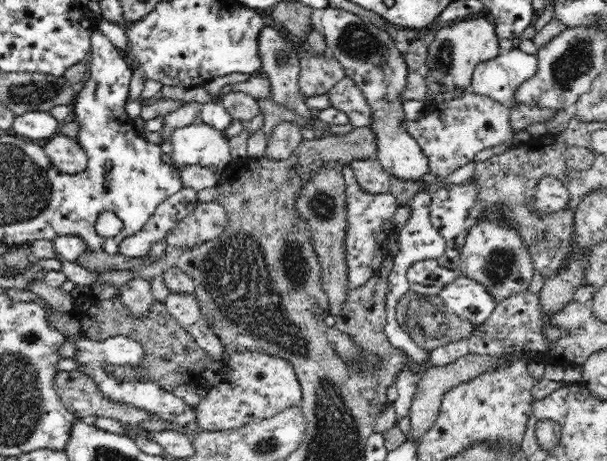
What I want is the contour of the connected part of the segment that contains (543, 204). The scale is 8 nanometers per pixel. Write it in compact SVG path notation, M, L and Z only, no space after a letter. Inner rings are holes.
M551 176L543 177L536 186L534 194L534 209L540 214L549 214L566 208L569 193L563 183Z

